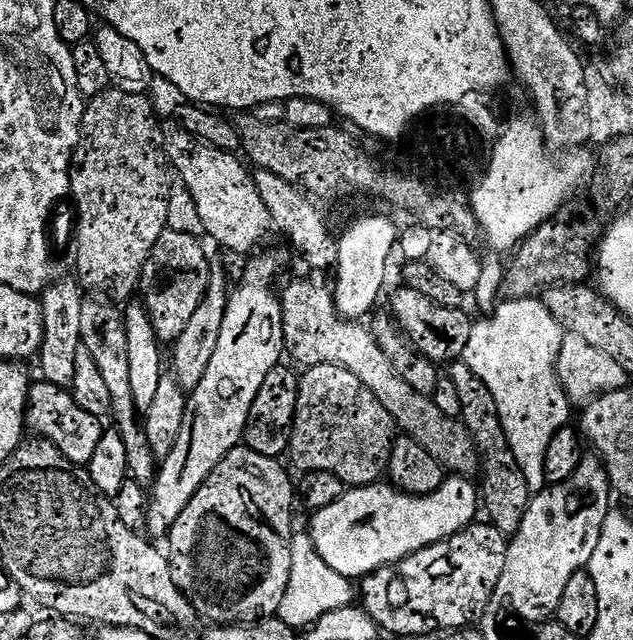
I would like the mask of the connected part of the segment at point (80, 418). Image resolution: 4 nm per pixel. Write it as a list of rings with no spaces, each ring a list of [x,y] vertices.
[[[45,380],[38,381],[30,390],[30,401],[26,407],[26,422],[33,435],[53,442],[60,449],[62,456],[70,460],[75,466],[87,467],[92,459],[94,448],[103,434],[101,419],[91,414],[83,405],[80,406],[71,398],[69,391],[62,386],[55,386]]]

